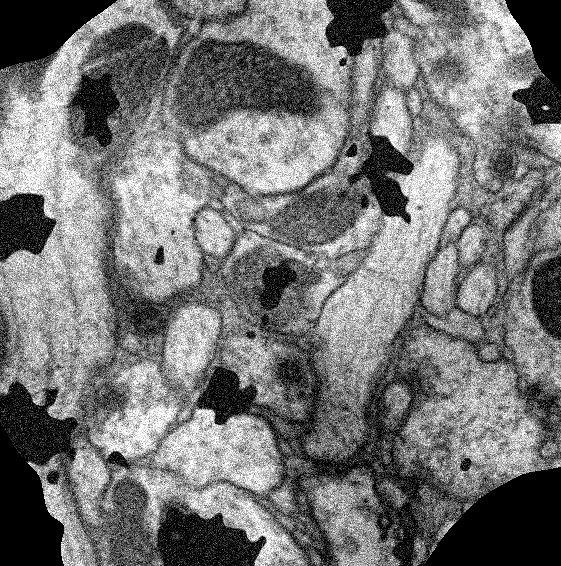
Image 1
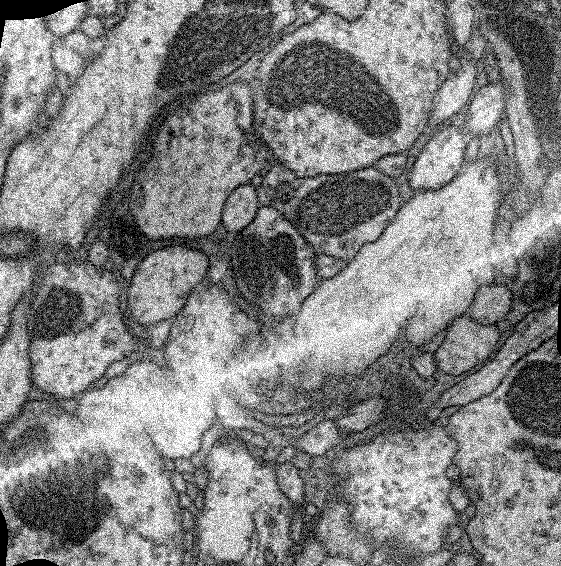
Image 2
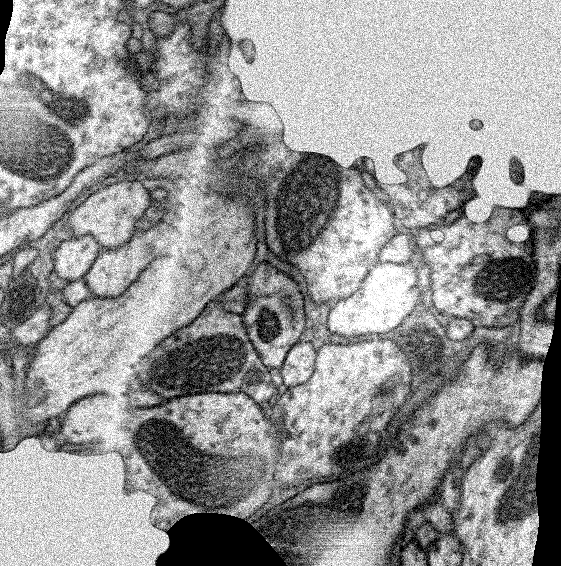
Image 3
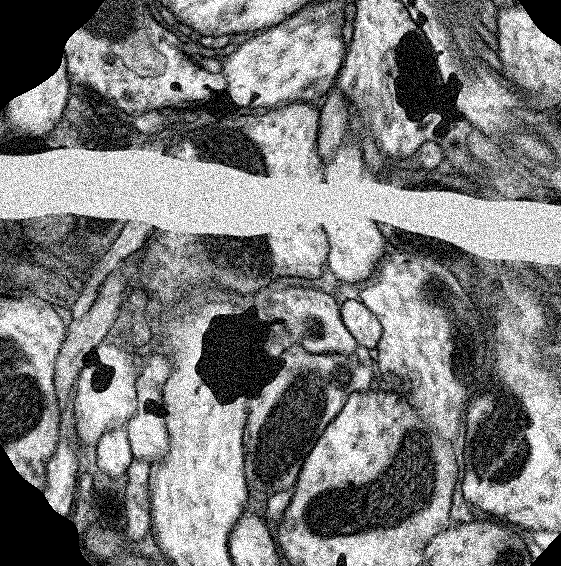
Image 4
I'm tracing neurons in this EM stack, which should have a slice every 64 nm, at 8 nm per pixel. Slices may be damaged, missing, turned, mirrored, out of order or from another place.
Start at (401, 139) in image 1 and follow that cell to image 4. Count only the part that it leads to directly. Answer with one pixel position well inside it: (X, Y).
(255, 560)

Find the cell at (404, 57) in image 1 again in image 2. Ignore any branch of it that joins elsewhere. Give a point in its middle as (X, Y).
(488, 109)

